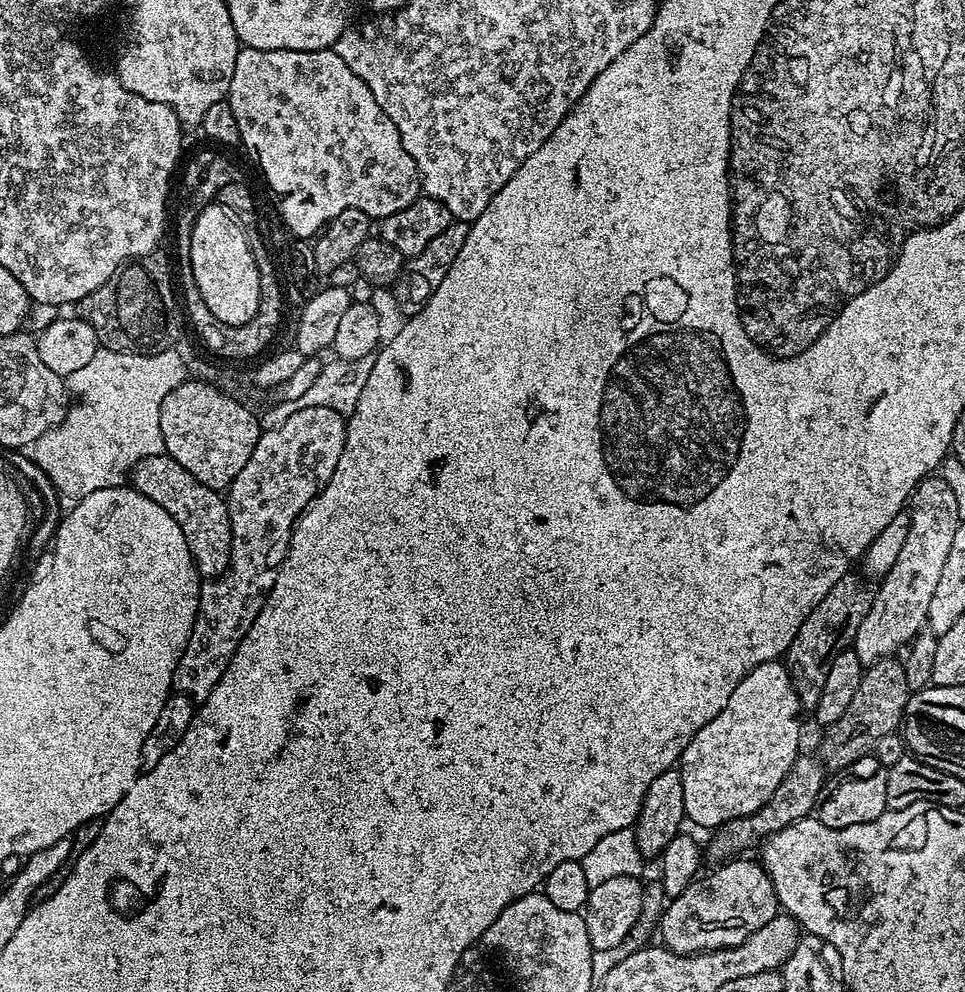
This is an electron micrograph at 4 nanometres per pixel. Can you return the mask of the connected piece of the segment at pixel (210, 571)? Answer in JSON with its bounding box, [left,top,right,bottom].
[130,454,232,578]

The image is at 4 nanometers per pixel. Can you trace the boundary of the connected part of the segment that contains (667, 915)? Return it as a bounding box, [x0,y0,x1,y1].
[660,858,778,956]

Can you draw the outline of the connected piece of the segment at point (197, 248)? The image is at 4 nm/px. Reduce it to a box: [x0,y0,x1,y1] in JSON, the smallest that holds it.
[189,204,262,326]

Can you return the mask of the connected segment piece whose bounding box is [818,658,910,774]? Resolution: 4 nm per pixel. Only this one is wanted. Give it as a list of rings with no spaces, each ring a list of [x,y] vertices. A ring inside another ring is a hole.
[[[881,658],[867,665],[846,714],[842,714],[838,722],[823,729],[824,737],[820,740],[820,752],[818,751],[820,763],[826,766],[829,773],[835,774],[869,755],[878,738],[901,727],[909,695],[904,665],[899,659]]]

